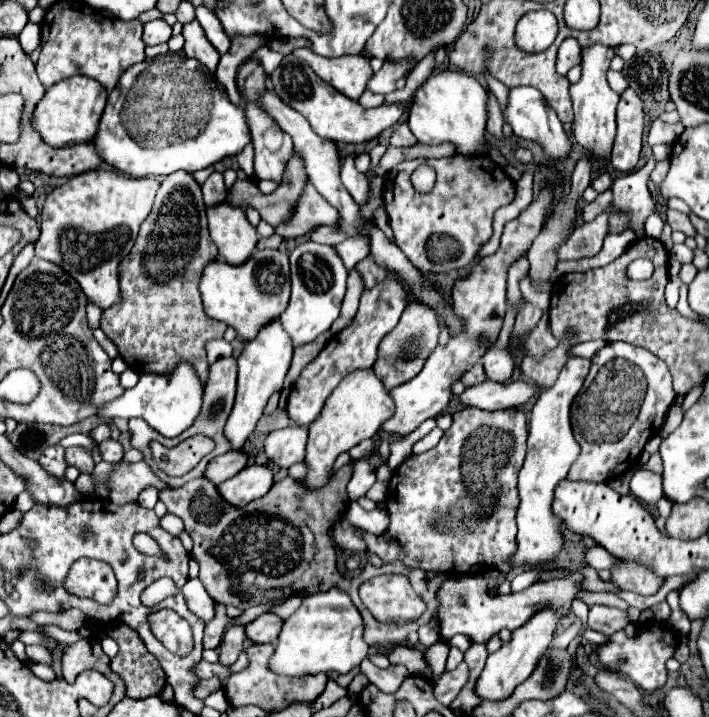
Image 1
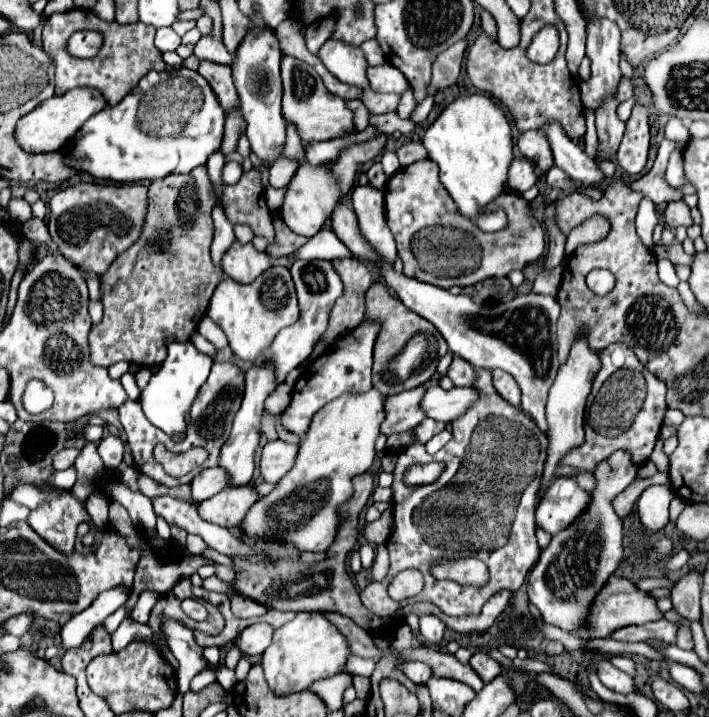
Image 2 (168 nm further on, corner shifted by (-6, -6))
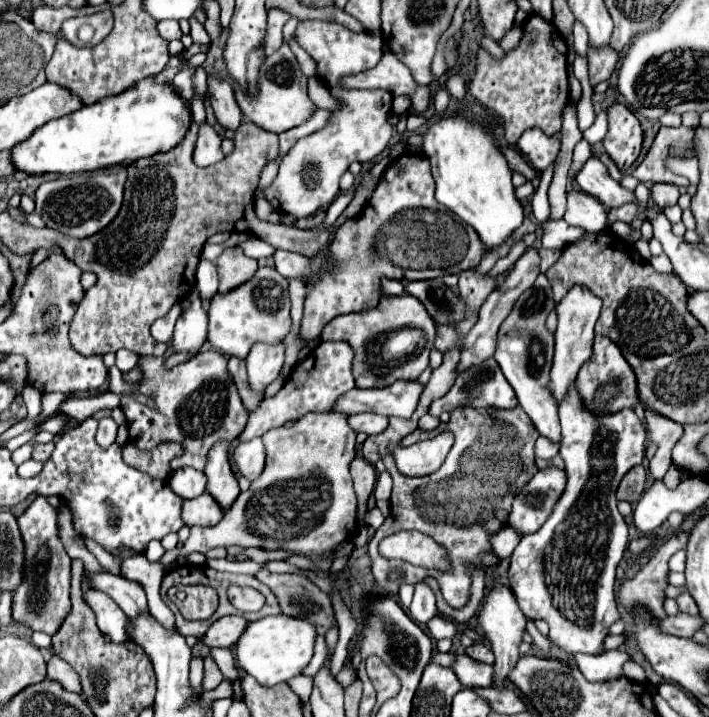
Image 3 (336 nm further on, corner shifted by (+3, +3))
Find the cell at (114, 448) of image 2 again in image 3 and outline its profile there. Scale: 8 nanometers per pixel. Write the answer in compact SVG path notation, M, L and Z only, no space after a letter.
M111 417L99 419L99 429L97 429L97 443L101 447L109 447L111 443L115 443L117 437L117 423Z

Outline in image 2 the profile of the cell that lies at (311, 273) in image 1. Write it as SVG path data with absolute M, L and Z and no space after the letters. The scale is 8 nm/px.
M294 260L294 264L290 266L290 272L292 272L296 292L298 292L300 318L296 324L280 330L272 346L264 350L264 356L276 366L278 382L284 382L290 370L294 370L296 366L300 366L304 360L310 358L314 346L322 340L324 332L328 330L332 306L344 294L344 284L340 282L340 276L336 274L336 268L332 266L330 260Z

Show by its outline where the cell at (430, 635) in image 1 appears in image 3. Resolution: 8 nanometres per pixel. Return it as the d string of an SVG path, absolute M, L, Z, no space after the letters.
M419 581L415 585L415 595L413 595L409 613L417 623L427 623L431 617L435 617L435 613L437 613L435 593L431 591L431 587L425 581Z

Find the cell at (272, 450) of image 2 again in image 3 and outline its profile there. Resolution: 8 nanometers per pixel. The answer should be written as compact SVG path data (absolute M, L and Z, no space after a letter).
M257 437L247 443L239 443L233 451L233 465L239 475L247 477L249 481L255 481L263 467L265 467L265 447L263 441Z

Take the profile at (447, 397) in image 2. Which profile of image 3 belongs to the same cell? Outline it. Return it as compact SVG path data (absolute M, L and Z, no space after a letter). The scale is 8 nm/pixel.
M395 381L383 389L351 389L335 401L333 411L355 415L355 413L379 413L385 417L409 419L421 397L423 385L417 381Z

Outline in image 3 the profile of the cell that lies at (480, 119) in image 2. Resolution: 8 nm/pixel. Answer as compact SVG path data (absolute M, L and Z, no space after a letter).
M447 113L423 135L421 149L433 167L437 183L435 199L477 231L487 253L503 245L513 231L521 227L525 211L521 201L515 197L511 169L499 153L495 137L485 131L485 125L469 121L467 115Z

